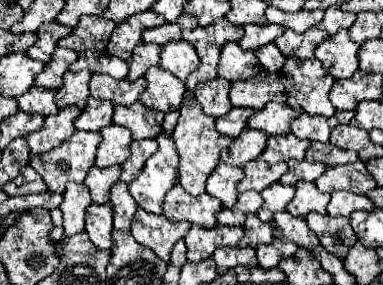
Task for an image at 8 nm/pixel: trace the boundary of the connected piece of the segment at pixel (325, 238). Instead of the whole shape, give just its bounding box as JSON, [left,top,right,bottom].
[307,214,357,258]

